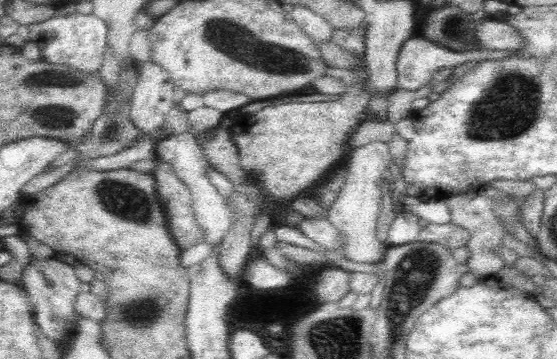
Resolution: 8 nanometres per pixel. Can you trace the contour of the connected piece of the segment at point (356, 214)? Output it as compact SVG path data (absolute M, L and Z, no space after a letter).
M375 140L361 147L352 147L349 153L346 180L335 203L328 210L327 219L345 238L346 247L339 252L351 262L379 265L383 263L385 253L390 247L385 241L377 240L375 227L377 227L377 217L381 211L380 179L388 172L391 160L389 144L383 140Z

